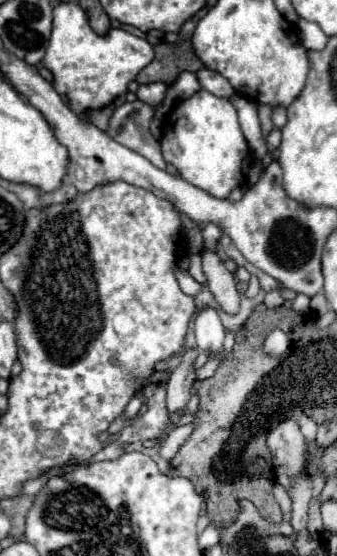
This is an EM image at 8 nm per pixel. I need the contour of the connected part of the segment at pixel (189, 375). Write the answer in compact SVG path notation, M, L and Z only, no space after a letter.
M197 349L185 351L181 365L169 373L169 381L167 381L167 409L169 409L169 413L177 413L177 415L187 413L187 403L191 399L191 383L195 381L193 361L197 355L199 355Z

